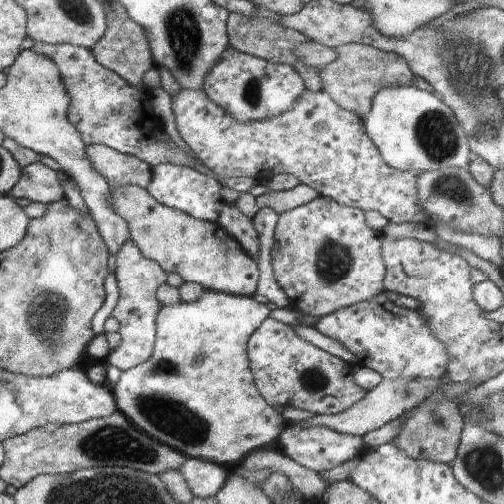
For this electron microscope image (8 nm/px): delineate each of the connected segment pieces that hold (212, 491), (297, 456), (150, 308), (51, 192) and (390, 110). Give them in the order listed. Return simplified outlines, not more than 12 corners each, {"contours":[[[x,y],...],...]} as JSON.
{"contours":[[[187,457],[179,471],[192,494],[215,497],[222,465]],[[285,423],[277,439],[319,474],[352,460],[362,436]],[[131,238],[115,259],[111,316],[122,342],[105,363],[125,371],[152,356],[167,274]],[[41,161],[21,168],[8,193],[45,204],[65,199],[57,172]],[[414,85],[364,116],[382,160],[421,174],[472,158],[452,109]]]}

